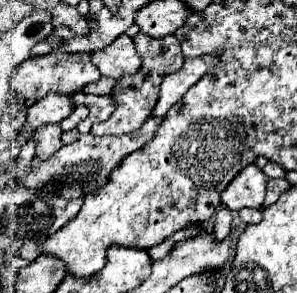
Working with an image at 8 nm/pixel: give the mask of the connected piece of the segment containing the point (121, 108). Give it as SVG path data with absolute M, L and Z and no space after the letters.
M139 31L133 37L133 43L135 43L135 49L137 49L143 63L135 75L125 75L115 83L115 87L111 91L111 97L115 101L115 111L107 121L91 127L93 135L121 135L121 133L137 131L151 117L151 113L155 109L155 103L159 97L159 85L161 85L163 77L179 71L185 61L175 35L169 35L165 39L151 39L149 35Z

